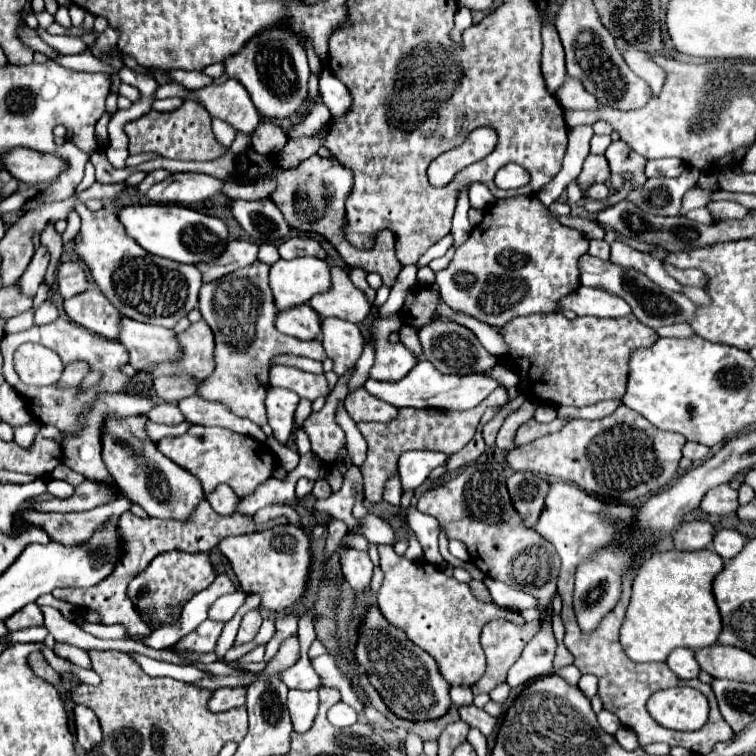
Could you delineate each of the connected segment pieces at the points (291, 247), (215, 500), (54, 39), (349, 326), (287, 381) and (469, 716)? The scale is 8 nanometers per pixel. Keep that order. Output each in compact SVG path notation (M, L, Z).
M302 233L296 235L296 237L290 237L278 249L280 249L280 257L282 259L294 259L294 257L304 257L304 255L316 257L316 259L324 259L326 257L326 251L320 245L320 241L316 241L310 235L302 235Z
M220 485L206 499L210 501L212 507L216 507L218 515L234 515L234 513L238 513L238 495L234 495L232 487Z
M38 27L38 33L48 45L52 45L60 53L80 53L80 51L86 49L86 45L78 37L72 37L72 35L48 35L42 27Z
M322 317L322 345L330 359L334 359L336 375L352 367L364 349L364 337L358 325L344 319Z
M278 365L270 371L270 385L290 389L298 393L302 399L310 401L318 397L328 397L330 393L324 375L314 375L298 367L286 367L286 365Z
M474 705L460 707L460 717L462 717L462 719L464 719L464 721L470 725L470 727L480 729L484 737L488 737L488 735L494 731L496 723L498 723L498 719L496 719L496 717L490 717L486 711L476 709Z

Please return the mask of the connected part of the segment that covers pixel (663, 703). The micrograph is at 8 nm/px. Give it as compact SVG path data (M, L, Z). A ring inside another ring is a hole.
M692 687L662 689L648 699L646 706L654 721L676 731L698 730L708 719L708 701Z

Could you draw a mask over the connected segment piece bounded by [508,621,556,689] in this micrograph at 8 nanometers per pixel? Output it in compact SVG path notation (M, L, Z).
M542 621L540 633L526 645L520 659L508 671L510 689L522 689L534 679L552 675L554 651L556 651L556 639L552 633L552 625Z

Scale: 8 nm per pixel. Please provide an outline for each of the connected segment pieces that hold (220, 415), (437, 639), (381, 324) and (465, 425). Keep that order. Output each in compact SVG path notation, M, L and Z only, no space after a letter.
M196 395L186 397L182 401L178 401L178 407L182 411L182 415L192 421L192 423L200 423L200 425L218 425L218 427L226 427L234 433L242 433L242 435L250 435L252 439L258 441L266 441L264 431L254 425L250 419L242 419L236 417L234 413L230 413L224 405L220 403L208 403Z
M380 545L378 547L378 555L380 555L380 569L384 571L384 583L378 591L378 607L382 611L382 615L398 629L402 629L408 639L414 641L414 645L418 645L420 649L424 649L428 655L434 657L434 661L438 663L440 675L454 687L454 685L464 685L464 687L472 687L486 671L486 659L484 659L484 651L478 643L480 631L482 627L492 621L492 619L506 619L512 621L516 625L526 623L522 619L520 613L510 611L510 609L502 609L496 603L482 603L478 601L466 583L458 583L454 577L446 577L438 567L430 565L430 563L416 563L410 561L406 557L400 557L392 551L392 545Z
M375 318L370 325L370 343L374 345L370 377L378 381L398 381L418 363L418 357L406 345L388 341L389 330L387 319Z
M504 387L497 388L486 399L468 411L442 411L442 409L416 409L416 407L402 407L398 409L398 417L390 423L358 423L360 433L368 443L368 457L360 467L364 477L364 493L366 501L378 503L382 497L384 481L396 471L398 457L410 449L436 449L446 455L460 451L476 433L478 421L488 407L502 406L508 402L508 395Z

